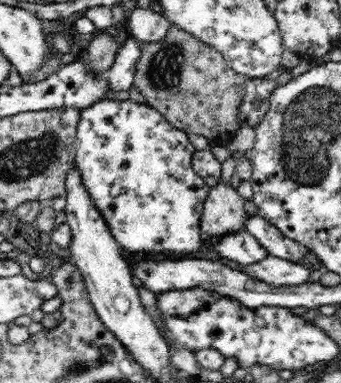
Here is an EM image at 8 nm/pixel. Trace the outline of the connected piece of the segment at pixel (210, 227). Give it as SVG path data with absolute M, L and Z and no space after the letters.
M221 180L217 185L211 186L202 211L200 225L202 244L209 250L210 245L208 245L208 243L213 238L216 240L218 237L242 231L247 216L247 212L245 211L245 199L239 195L237 190L233 188L229 182L225 183Z

